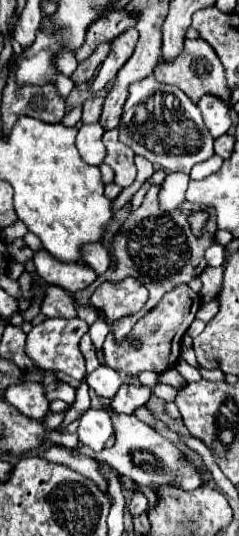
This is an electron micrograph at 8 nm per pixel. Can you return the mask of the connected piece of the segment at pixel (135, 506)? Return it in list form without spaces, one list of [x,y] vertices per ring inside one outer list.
[[[134,490],[134,494],[132,494],[132,498],[130,498],[130,502],[128,502],[128,510],[130,510],[130,514],[140,514],[144,508],[146,508],[146,496],[144,496],[144,492],[142,490]]]

